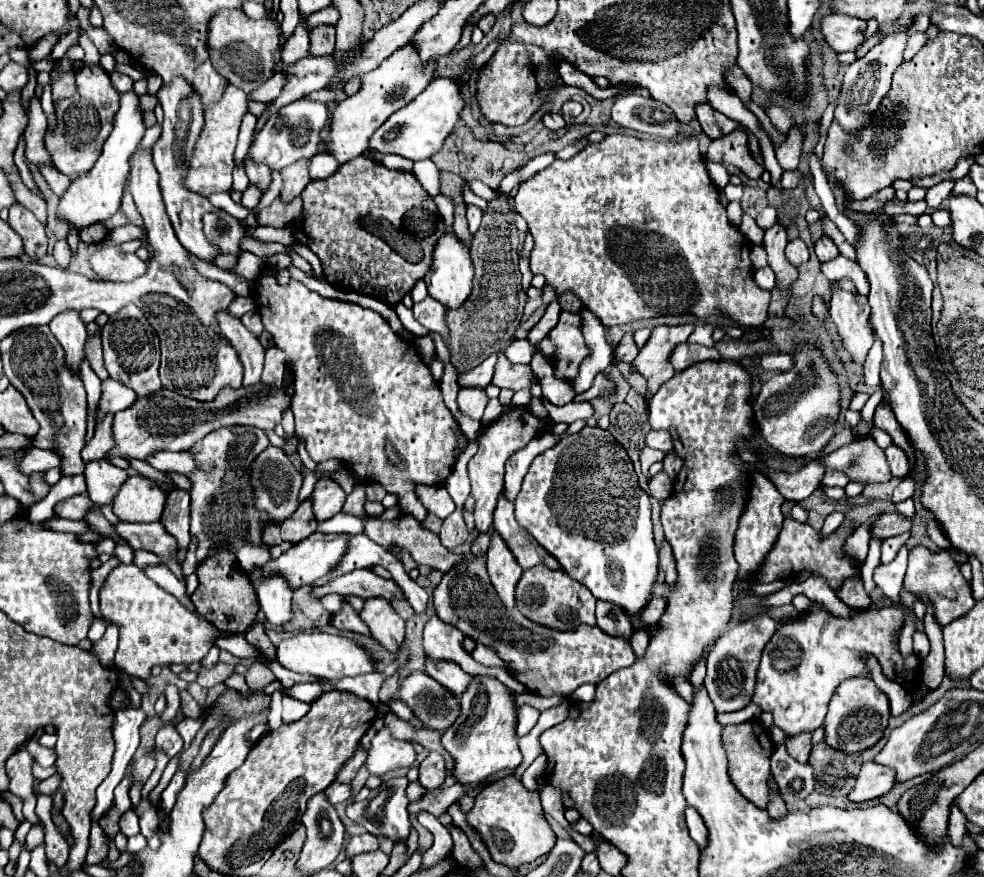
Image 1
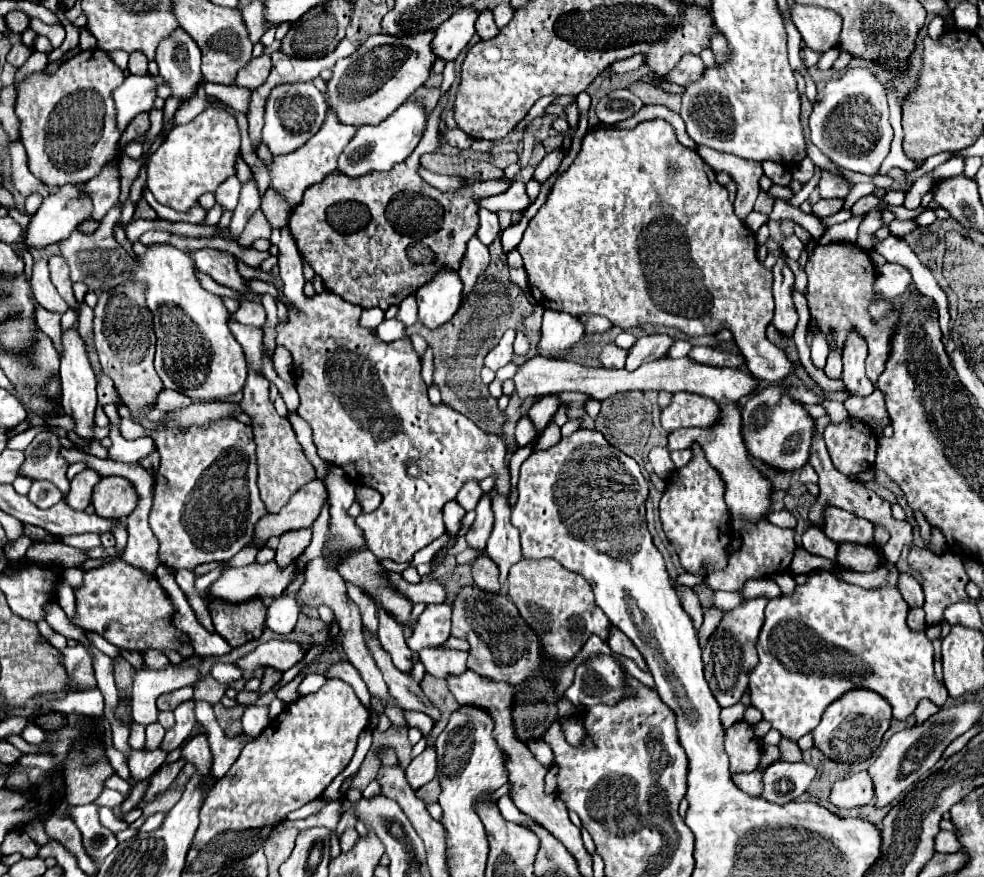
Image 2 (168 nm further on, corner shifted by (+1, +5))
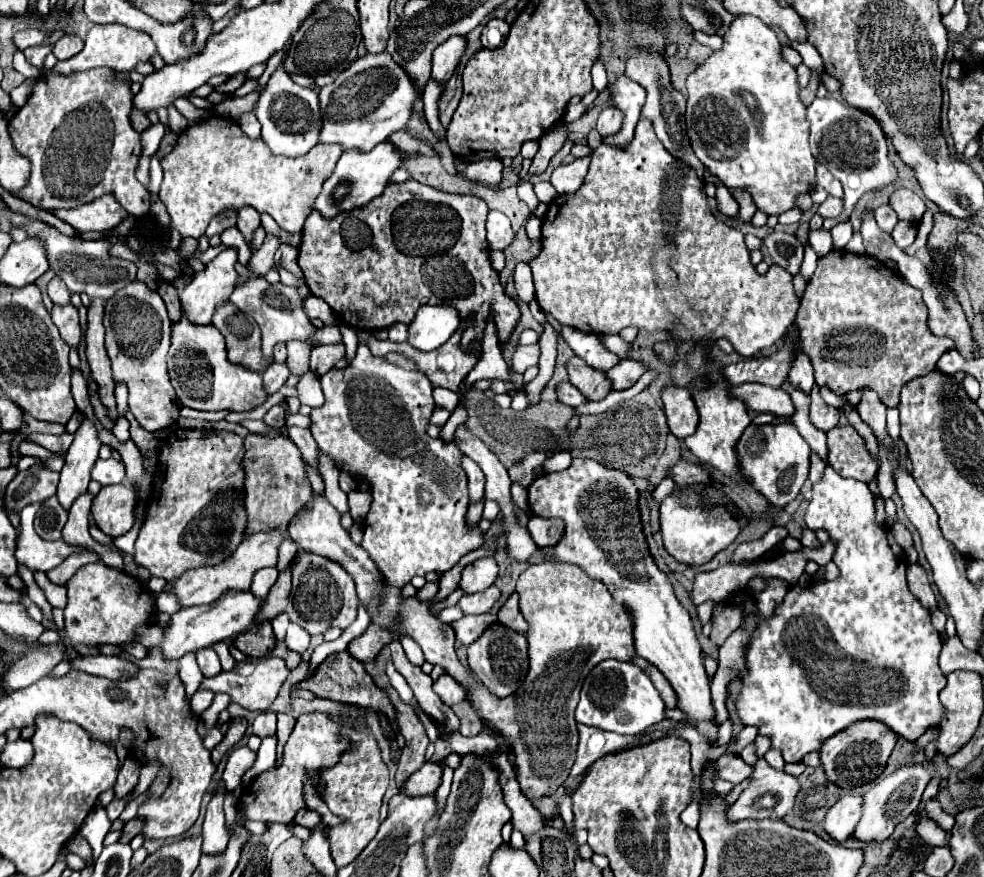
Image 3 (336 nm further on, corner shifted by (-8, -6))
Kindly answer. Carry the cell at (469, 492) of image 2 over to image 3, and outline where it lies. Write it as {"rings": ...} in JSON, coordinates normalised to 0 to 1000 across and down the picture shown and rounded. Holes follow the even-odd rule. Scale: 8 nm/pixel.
{"rings":[[[474,519],[470,521],[470,535],[474,537],[474,544],[476,544],[476,558],[478,558],[478,571],[486,571],[490,569],[492,564],[492,539],[490,535],[480,526],[476,523]]]}

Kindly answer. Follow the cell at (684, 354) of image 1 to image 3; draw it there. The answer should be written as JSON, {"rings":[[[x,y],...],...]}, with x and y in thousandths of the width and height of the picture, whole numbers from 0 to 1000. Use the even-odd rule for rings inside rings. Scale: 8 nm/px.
{"rings":[[[843,286],[831,295],[831,304],[821,320],[821,327],[813,341],[813,352],[807,364],[811,382],[807,389],[795,387],[791,400],[778,409],[758,409],[736,418],[736,430],[744,441],[754,437],[774,437],[793,444],[809,403],[823,407],[827,418],[829,441],[841,441],[846,448],[858,450],[870,444],[888,444],[900,464],[911,464],[915,457],[915,444],[927,432],[939,430],[951,418],[955,405],[963,398],[972,398],[967,387],[951,387],[943,377],[943,355],[933,330],[923,325],[911,309],[902,307],[900,300],[886,295],[884,291],[866,291],[862,286]]]}

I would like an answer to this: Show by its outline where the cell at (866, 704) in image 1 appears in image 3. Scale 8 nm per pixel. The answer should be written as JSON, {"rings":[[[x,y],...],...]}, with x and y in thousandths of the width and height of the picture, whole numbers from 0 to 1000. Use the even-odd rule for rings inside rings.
{"rings":[[[888,822],[868,824],[864,831],[854,834],[854,838],[839,843],[837,852],[833,854],[833,865],[841,891],[858,900],[886,893],[898,879],[900,868],[911,849],[911,843],[913,838],[907,838],[907,834],[898,829],[898,824],[888,824]]]}

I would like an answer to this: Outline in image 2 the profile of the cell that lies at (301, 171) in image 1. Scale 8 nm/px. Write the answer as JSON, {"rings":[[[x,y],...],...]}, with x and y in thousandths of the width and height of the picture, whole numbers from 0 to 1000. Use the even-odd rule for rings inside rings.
{"rings":[[[271,214],[267,230],[265,230],[265,239],[269,242],[269,246],[277,260],[290,260],[292,258],[296,235],[292,233],[292,228],[288,228],[288,223],[279,214]]]}

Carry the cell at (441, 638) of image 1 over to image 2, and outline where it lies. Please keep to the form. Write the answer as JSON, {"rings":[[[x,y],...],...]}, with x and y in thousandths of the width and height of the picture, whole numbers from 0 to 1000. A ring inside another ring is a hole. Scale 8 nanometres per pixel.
{"rings":[[[444,737],[444,739],[430,739],[426,743],[426,750],[436,769],[444,773],[454,773],[456,769],[471,769],[475,764],[477,746]]]}

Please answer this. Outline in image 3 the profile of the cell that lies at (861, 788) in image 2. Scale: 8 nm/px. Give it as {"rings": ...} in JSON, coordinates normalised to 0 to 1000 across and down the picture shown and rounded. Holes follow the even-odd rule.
{"rings":[[[860,905],[839,927],[837,948],[850,961],[858,961],[868,949],[876,929],[876,911],[874,906]]]}

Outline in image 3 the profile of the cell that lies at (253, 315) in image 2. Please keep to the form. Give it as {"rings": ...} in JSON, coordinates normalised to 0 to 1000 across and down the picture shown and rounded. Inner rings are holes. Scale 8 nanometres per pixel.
{"rings":[[[236,343],[220,350],[215,371],[230,387],[234,414],[246,416],[260,425],[268,425],[274,418],[276,412],[270,409],[264,400],[264,373],[260,373],[254,359],[248,359],[248,355],[244,355]]]}

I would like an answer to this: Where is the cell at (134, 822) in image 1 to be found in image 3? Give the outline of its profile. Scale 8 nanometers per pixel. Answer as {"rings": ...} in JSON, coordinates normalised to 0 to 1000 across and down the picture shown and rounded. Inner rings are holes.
{"rings":[[[98,918],[93,922],[93,929],[89,929],[89,934],[85,936],[85,943],[81,945],[81,952],[91,961],[93,970],[96,970],[96,982],[100,979],[100,975],[104,973],[104,959],[108,954],[108,950],[112,948],[114,936],[108,929],[108,922],[104,918]]]}

